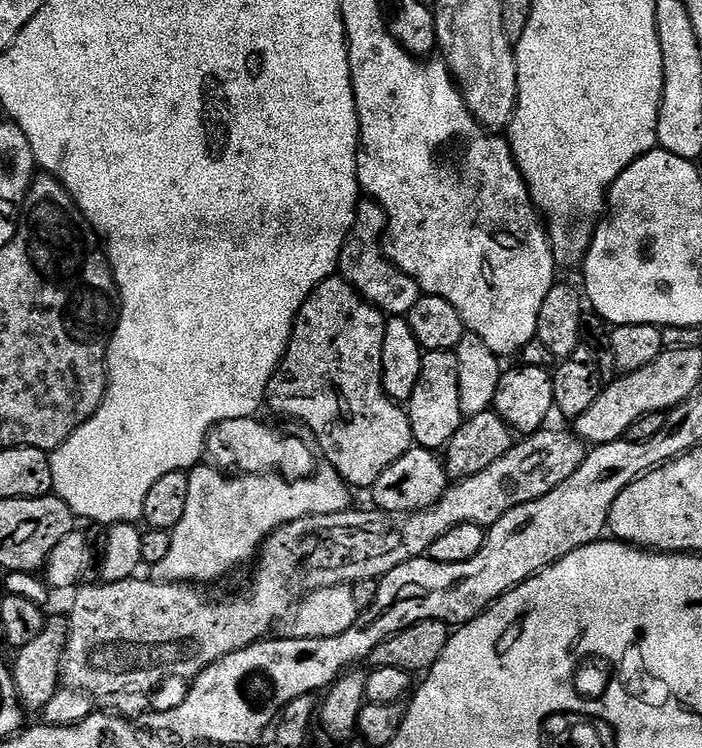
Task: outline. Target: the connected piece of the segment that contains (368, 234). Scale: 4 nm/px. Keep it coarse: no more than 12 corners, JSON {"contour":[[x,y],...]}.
{"contour":[[379,203],[356,205],[338,272],[388,316],[407,317],[422,293],[382,241]]}

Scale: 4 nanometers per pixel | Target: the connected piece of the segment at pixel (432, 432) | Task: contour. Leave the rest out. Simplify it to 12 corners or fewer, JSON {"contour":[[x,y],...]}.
{"contour":[[455,351],[425,352],[406,405],[412,439],[447,448],[466,415]]}

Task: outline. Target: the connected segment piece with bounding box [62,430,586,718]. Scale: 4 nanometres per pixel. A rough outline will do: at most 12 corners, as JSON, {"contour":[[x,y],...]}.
{"contour":[[541,430],[421,512],[298,518],[252,588],[81,587],[62,680],[125,718],[258,644],[311,592],[379,580],[454,526],[562,486]]}

